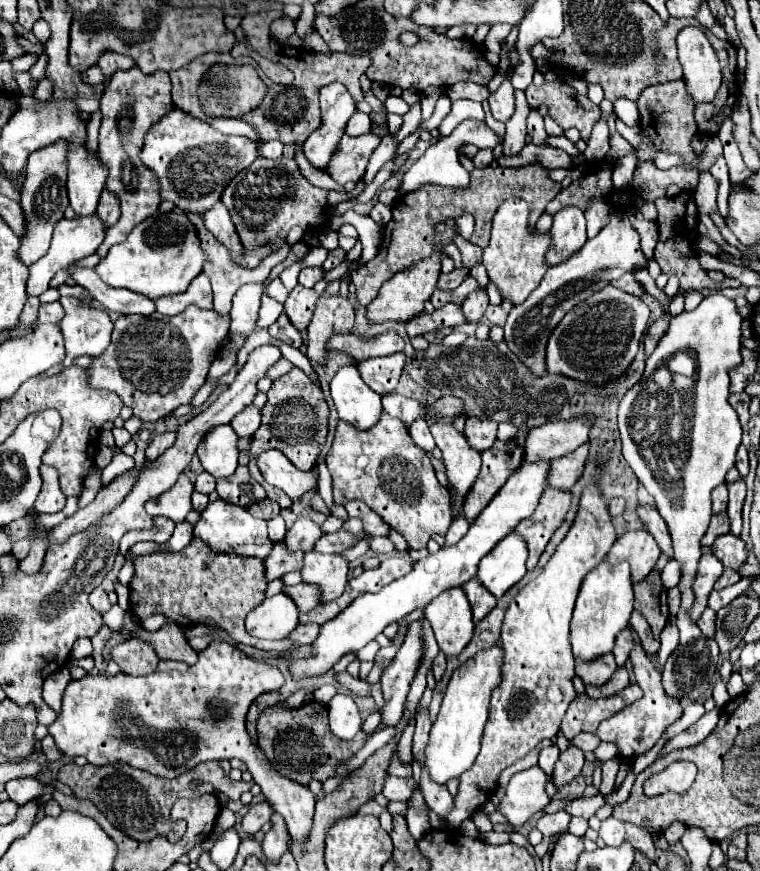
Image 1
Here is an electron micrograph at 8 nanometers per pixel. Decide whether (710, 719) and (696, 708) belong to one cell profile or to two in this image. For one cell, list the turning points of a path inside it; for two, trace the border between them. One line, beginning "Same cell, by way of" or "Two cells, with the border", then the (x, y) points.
Two cells, with the border (669, 739), (676, 737), (679, 733), (685, 731), (687, 727), (697, 723), (706, 712)

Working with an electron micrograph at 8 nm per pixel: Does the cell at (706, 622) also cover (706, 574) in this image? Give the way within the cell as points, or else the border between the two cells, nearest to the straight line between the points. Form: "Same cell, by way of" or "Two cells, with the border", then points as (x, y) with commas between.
Two cells, with the border (696, 623), (699, 620), (699, 617), (701, 616), (703, 611), (708, 606)

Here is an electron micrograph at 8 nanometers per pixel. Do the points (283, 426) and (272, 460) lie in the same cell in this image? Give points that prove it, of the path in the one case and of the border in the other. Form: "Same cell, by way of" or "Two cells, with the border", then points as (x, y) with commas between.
Two cells, with the border (278, 487), (267, 483), (265, 477), (261, 475), (261, 470), (257, 464), (259, 455), (270, 450), (279, 450), (299, 469)

